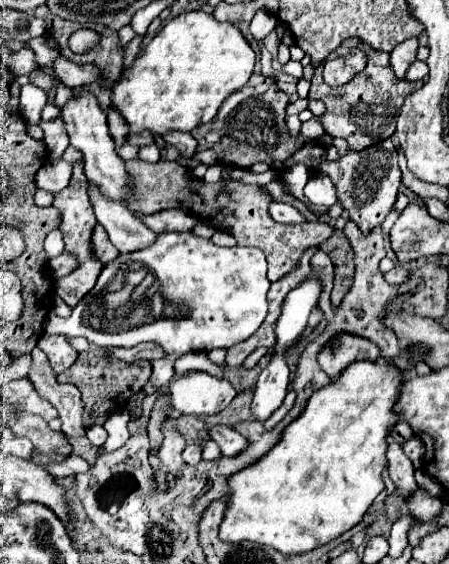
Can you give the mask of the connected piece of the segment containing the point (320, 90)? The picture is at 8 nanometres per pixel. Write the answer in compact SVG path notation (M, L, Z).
M355 37L347 39L343 45L335 49L330 55L331 59L347 53L349 47L353 47L353 45L361 47L367 53L367 69L361 71L351 83L347 83L343 87L329 87L327 83L323 83L322 63L314 71L307 99L321 99L325 103L327 113L319 119L331 137L341 137L349 143L351 151L361 151L361 149L367 149L369 145L377 145L377 143L389 139L395 133L395 123L401 113L401 105L403 105L405 97L411 95L417 87L421 87L423 81L409 83L409 81L393 77L393 71L389 69L389 63L387 63L389 53L371 49L367 43L361 45L361 39L355 39Z

